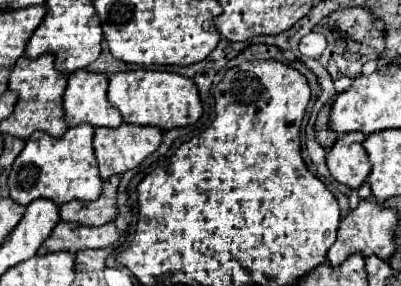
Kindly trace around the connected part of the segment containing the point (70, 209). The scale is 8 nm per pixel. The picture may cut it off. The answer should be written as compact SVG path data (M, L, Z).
M110 177L108 181L104 181L104 191L98 201L90 201L90 203L74 201L62 205L60 207L62 221L80 223L86 227L98 227L110 223L112 219L116 219L118 213L118 205L116 205L118 185L120 185L120 177Z

